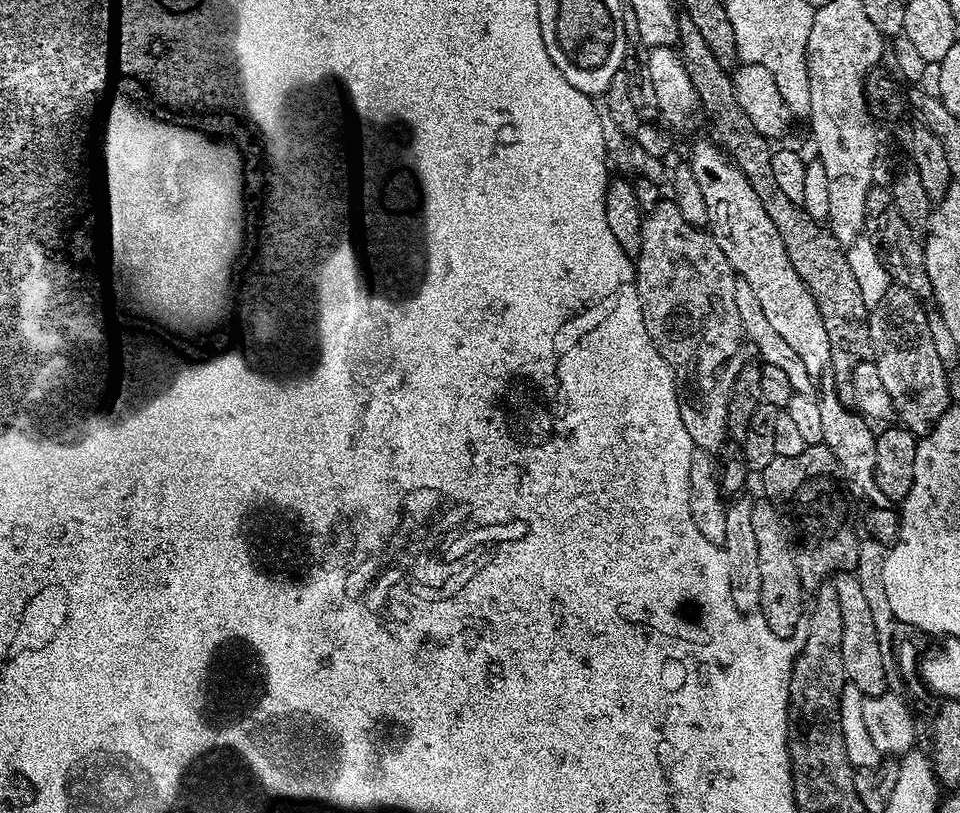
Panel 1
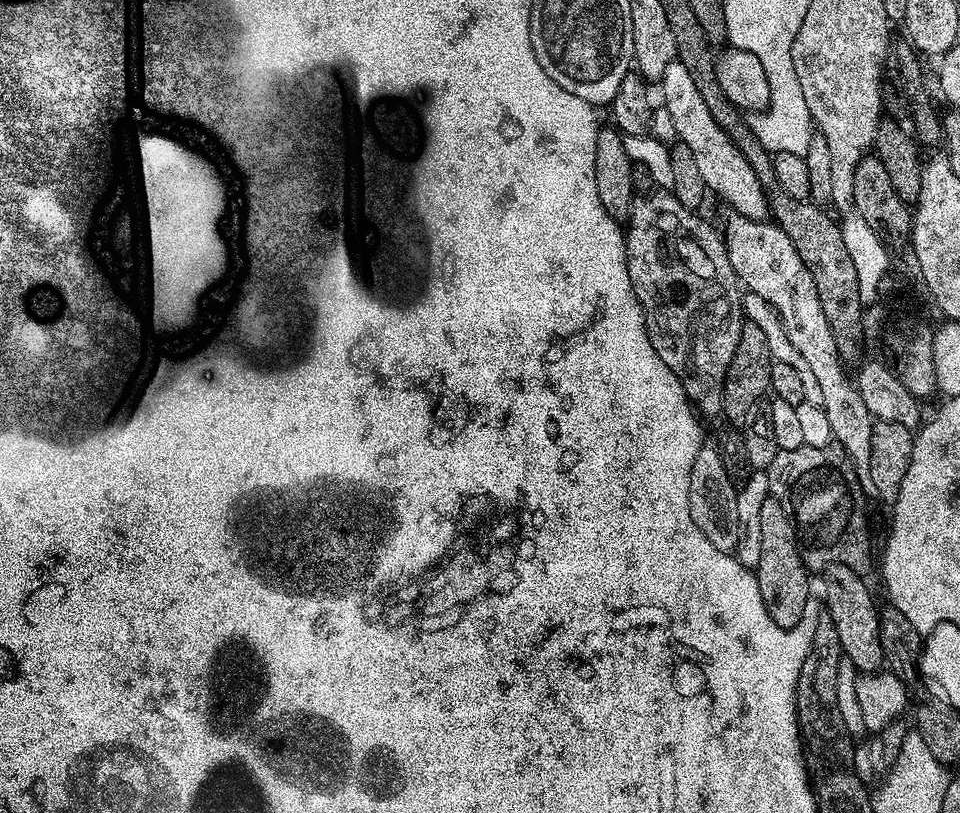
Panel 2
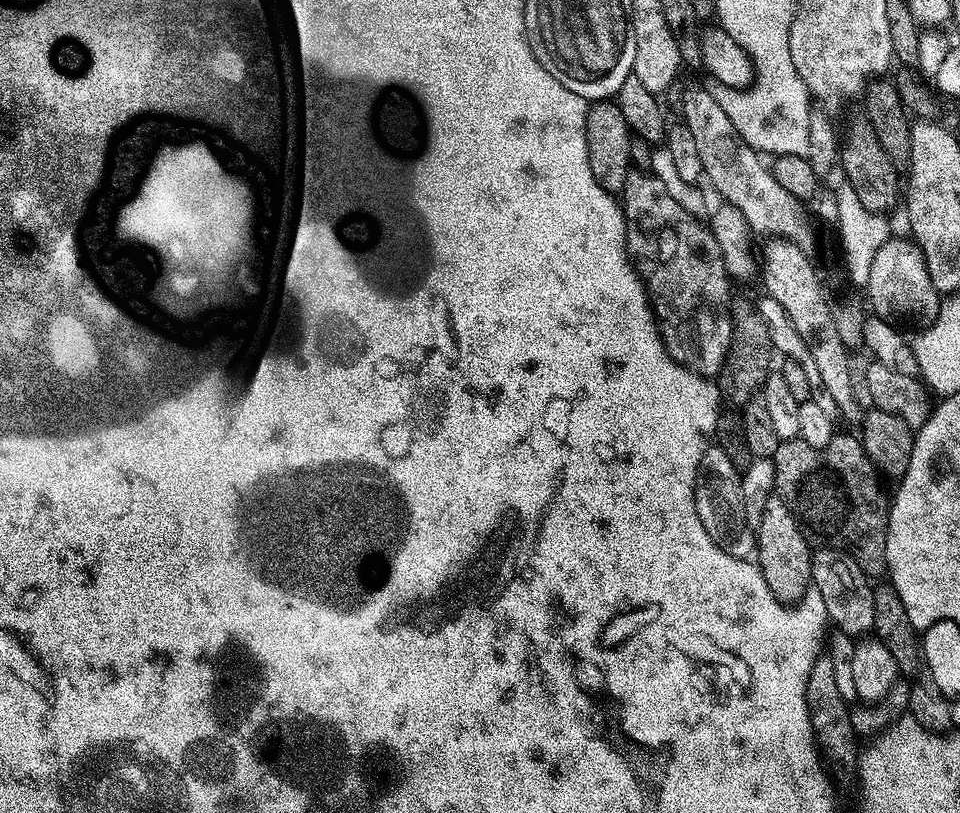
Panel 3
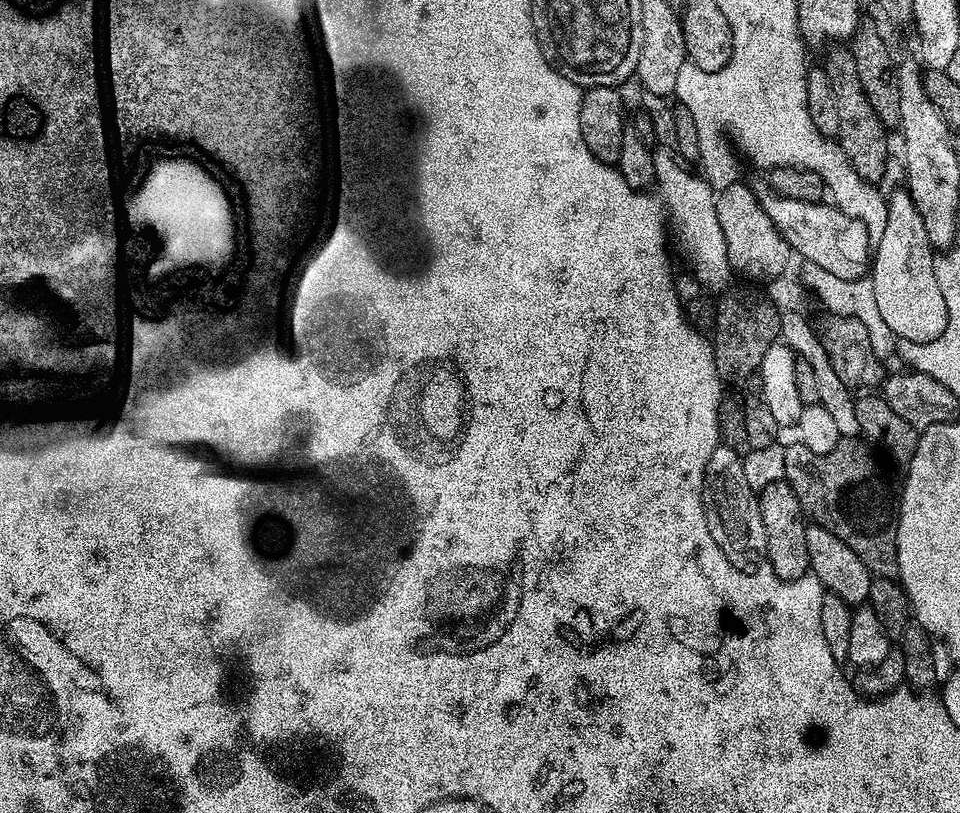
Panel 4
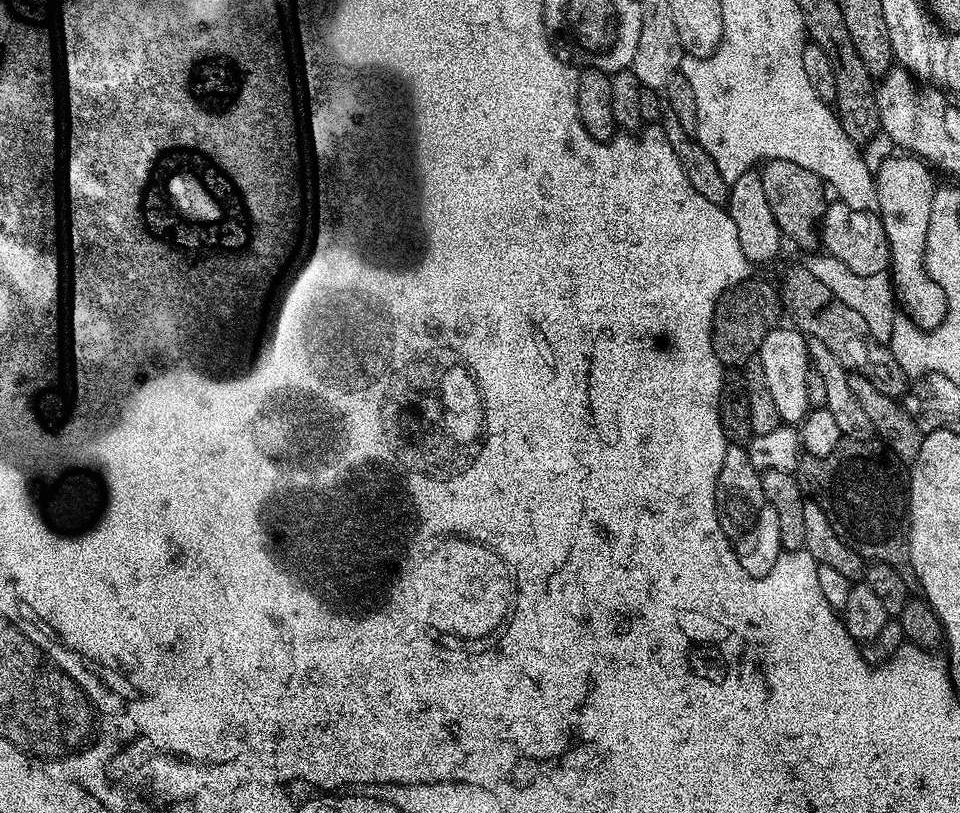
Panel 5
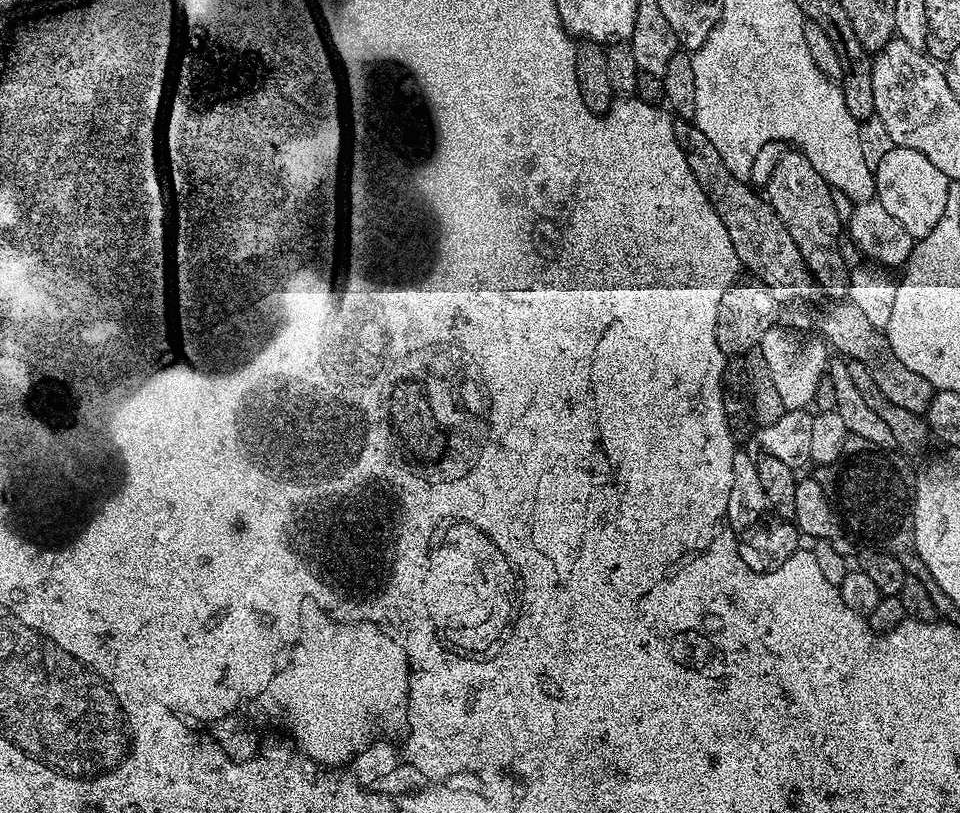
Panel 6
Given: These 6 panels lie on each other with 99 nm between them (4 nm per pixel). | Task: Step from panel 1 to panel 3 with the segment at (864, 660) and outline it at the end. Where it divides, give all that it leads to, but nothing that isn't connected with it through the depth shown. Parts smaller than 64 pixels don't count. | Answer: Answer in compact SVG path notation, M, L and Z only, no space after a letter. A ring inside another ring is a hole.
M820 546L820 549L817 547L812 554L812 587L818 590L818 594L822 594L822 602L826 602L826 614L835 631L845 632L853 638L860 638L872 632L873 585L870 583L870 577L847 552L841 552L840 549L831 546Z

